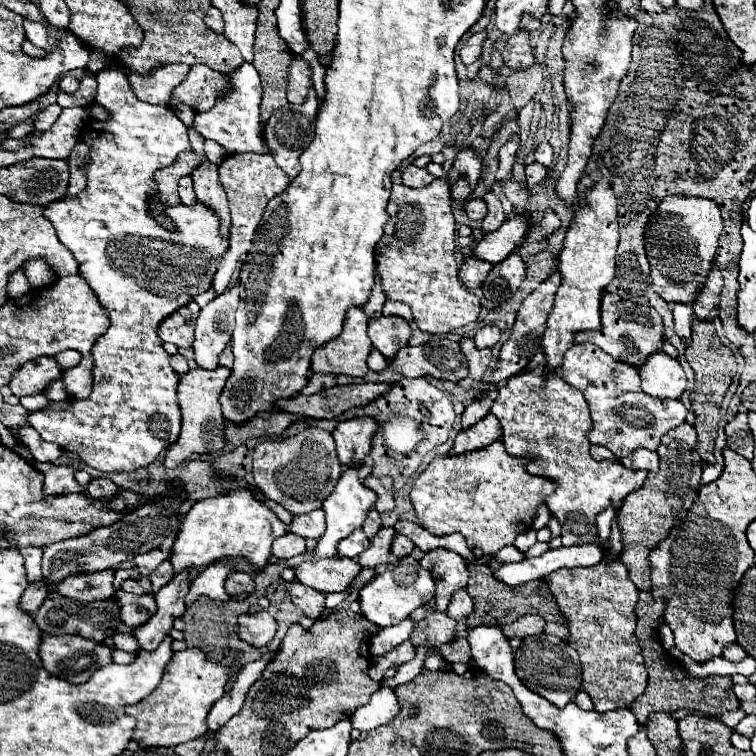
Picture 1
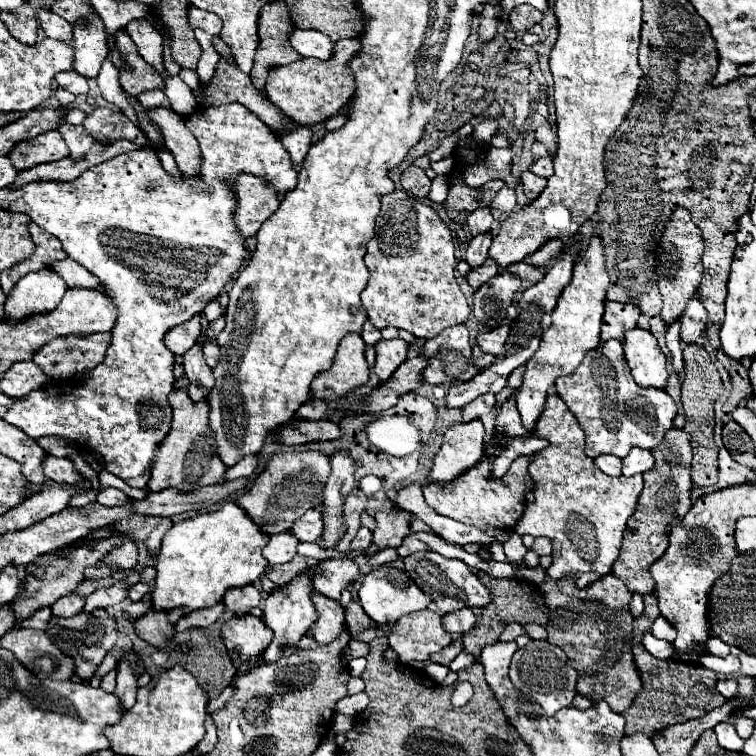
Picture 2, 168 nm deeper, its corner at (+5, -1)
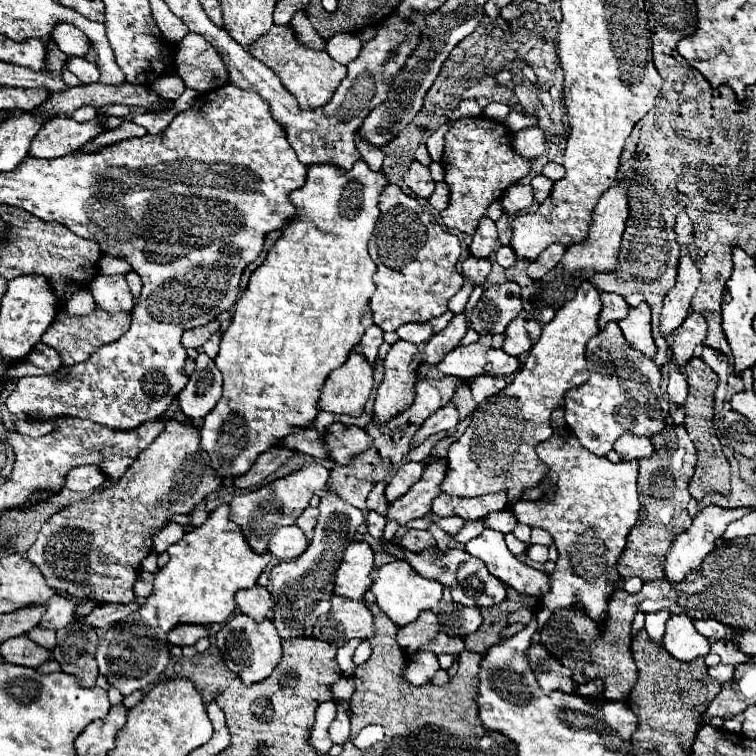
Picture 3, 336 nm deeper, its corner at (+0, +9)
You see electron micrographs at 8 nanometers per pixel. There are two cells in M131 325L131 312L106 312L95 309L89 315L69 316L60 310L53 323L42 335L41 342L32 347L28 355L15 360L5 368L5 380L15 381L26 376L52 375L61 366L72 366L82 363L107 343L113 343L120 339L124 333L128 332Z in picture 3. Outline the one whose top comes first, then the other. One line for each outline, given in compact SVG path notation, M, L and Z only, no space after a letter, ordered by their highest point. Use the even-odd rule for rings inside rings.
M96 308L89 315L73 317L60 310L53 323L42 335L41 342L56 349L61 357L62 366L72 366L88 360L95 350L100 349L100 346L120 339L124 333L128 332L130 325L131 312L111 313Z
M39 342L32 347L28 355L15 360L5 368L5 380L15 381L26 376L52 375L62 366L61 357L56 349Z

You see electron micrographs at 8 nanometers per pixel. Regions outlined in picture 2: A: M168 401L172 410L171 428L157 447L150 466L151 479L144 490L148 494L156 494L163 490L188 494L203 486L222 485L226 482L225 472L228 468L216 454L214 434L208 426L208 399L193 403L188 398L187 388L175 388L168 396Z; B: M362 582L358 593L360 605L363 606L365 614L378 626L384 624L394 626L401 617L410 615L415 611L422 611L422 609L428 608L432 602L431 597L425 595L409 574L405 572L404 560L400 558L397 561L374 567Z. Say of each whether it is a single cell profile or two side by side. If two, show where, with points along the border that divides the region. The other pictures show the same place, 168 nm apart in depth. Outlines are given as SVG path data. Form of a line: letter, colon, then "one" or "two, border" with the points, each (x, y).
A: one
B: one

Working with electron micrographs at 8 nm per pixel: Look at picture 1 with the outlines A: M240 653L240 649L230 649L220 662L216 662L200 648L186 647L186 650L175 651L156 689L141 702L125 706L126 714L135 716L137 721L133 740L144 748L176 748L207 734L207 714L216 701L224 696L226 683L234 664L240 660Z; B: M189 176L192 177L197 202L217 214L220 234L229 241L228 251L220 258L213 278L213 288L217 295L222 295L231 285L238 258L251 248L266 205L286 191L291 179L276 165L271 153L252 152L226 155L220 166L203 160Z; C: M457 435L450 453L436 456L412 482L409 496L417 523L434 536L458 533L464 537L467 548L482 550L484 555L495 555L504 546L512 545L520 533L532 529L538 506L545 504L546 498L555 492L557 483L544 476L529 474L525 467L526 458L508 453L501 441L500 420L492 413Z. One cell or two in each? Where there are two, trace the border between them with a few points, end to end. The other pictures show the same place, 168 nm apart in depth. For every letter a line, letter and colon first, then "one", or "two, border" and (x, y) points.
A: one
B: two, border (218, 166), (218, 179), (225, 192), (230, 214), (228, 240)
C: two, border (500, 439), (494, 439), (477, 449), (456, 454), (448, 453)

